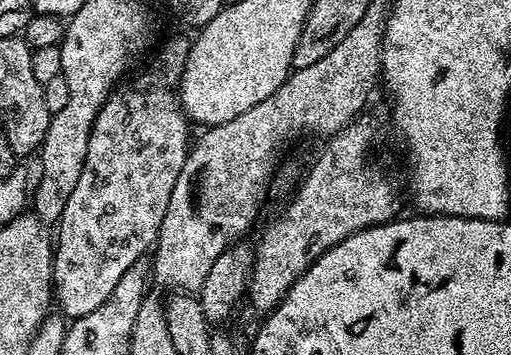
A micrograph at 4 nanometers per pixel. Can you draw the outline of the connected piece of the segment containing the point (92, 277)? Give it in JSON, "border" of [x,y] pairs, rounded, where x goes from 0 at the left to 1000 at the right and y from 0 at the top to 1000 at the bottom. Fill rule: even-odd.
{"border":[[[356,101],[321,115],[301,172],[272,214],[256,211],[245,231],[233,234],[188,321],[180,377],[172,389],[172,445],[164,445],[164,479],[157,479],[157,504],[110,634],[102,834],[121,865],[123,893],[180,885],[180,873],[204,862],[219,817],[227,817],[227,794],[235,794],[243,761],[250,761],[258,738],[280,730],[309,685],[313,625],[321,625],[329,558],[337,558],[337,524],[344,524],[344,501],[352,501],[352,479],[376,403],[376,349],[356,310],[348,265],[348,228],[356,223],[372,127],[374,115]]]}

